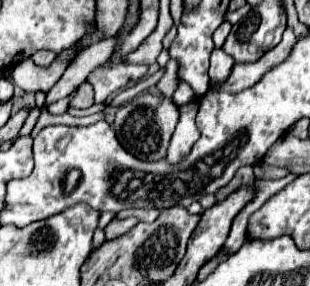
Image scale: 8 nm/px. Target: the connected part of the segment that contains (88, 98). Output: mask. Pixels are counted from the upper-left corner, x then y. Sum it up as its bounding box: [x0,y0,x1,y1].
[70,82,94,108]

